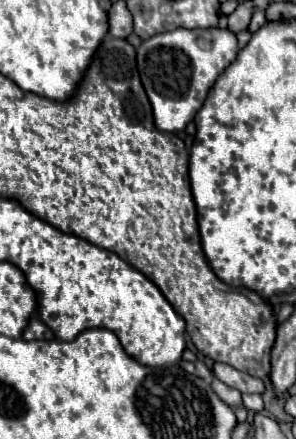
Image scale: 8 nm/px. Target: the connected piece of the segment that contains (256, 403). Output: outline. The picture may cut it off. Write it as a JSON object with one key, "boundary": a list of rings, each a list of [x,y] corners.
{"boundary":[[[252,393],[252,395],[242,395],[242,399],[244,399],[244,405],[246,405],[246,409],[250,409],[250,411],[264,411],[264,401],[262,401],[262,397],[260,395],[256,395],[256,393]]]}

